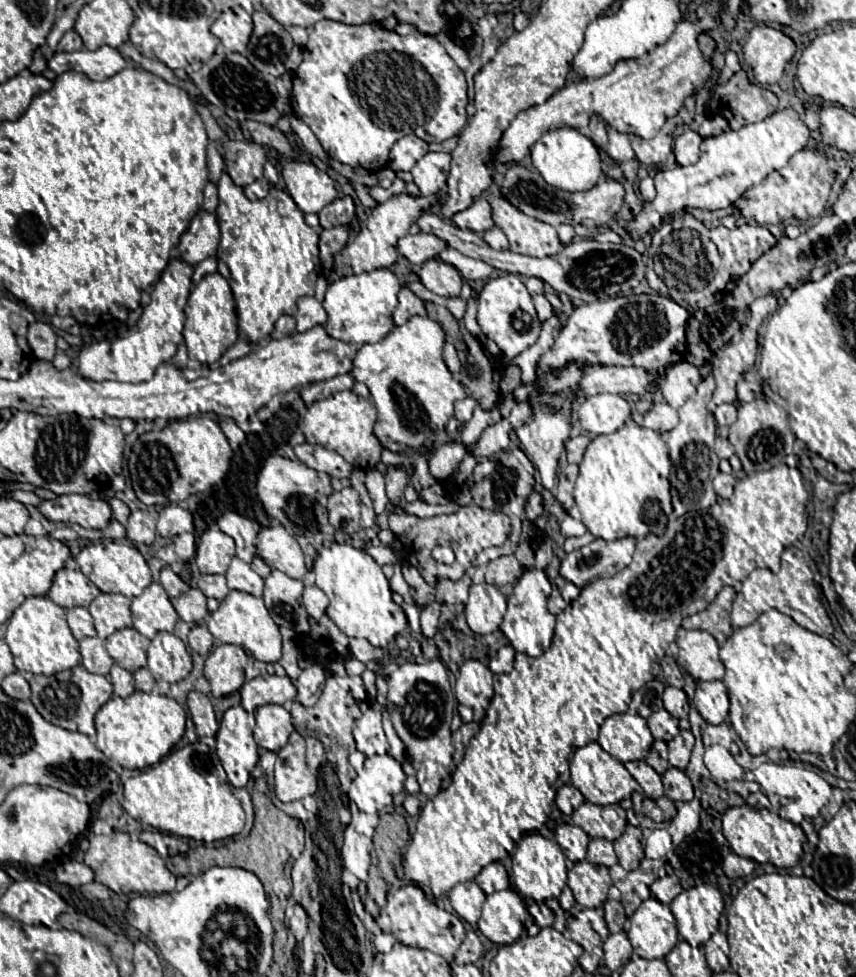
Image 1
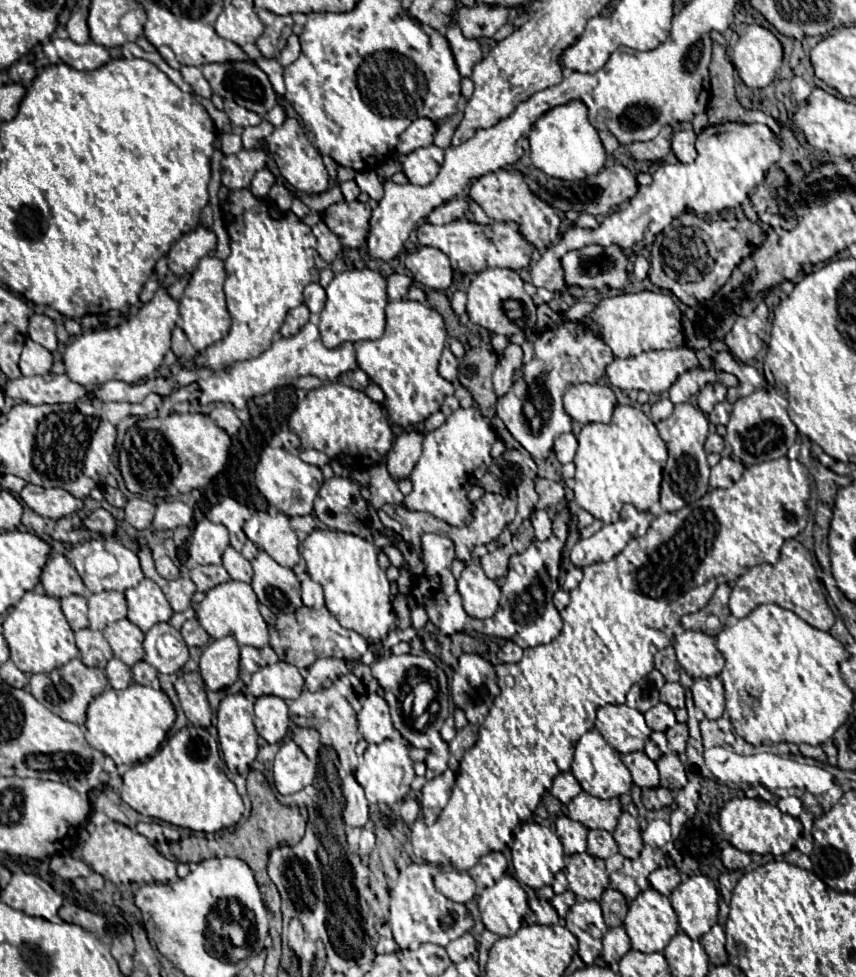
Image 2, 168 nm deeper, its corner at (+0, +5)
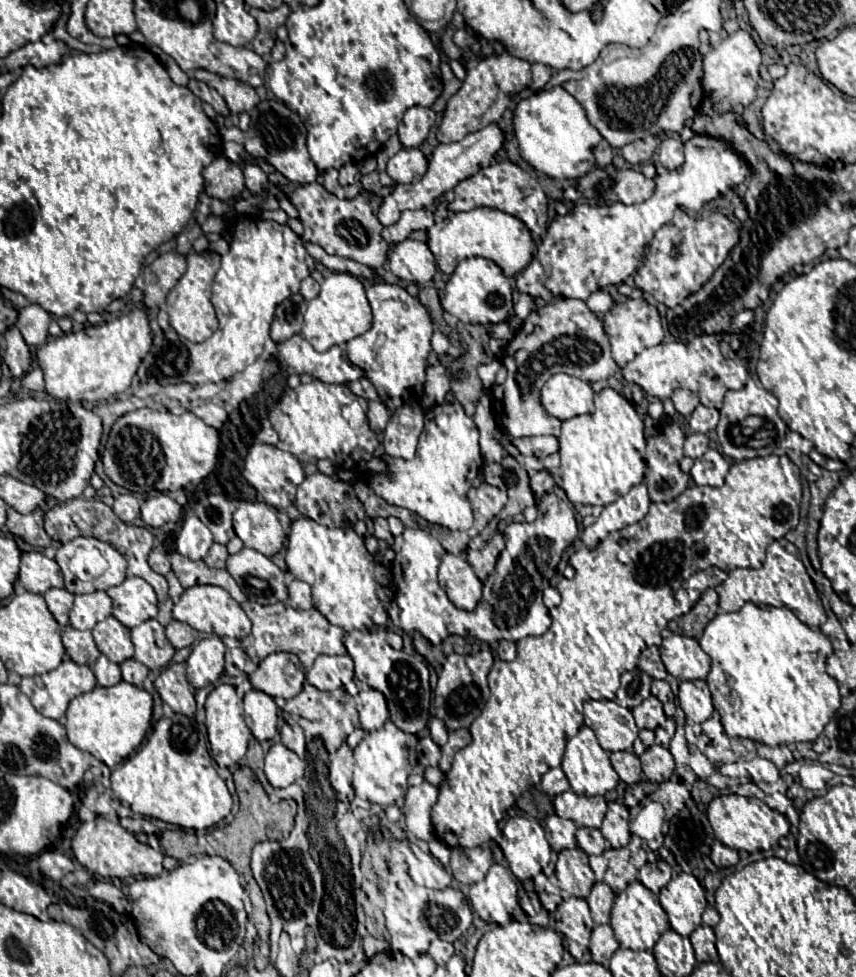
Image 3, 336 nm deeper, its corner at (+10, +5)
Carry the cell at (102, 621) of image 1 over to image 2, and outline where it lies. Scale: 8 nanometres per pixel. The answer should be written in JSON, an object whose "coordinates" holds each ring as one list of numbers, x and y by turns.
{"coordinates":[[104,590,88,596,88,620,92,630,104,630,122,618,126,618,126,598,122,592]]}

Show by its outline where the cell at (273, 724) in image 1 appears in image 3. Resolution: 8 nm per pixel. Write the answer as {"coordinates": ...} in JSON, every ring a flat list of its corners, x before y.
{"coordinates":[[250,690,244,694,244,712,246,712,246,724,252,730,256,740,270,740,278,732,278,706,274,704,272,696]]}

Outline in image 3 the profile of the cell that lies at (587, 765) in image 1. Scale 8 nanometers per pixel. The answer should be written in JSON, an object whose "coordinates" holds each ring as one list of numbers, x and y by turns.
{"coordinates":[[582,726,580,732,568,740,566,752,562,758,562,770,570,782,572,792,576,792,578,796,606,794,608,790,614,790,618,786,618,774,614,772,614,768,610,764,608,752,600,748,596,734,588,726]]}

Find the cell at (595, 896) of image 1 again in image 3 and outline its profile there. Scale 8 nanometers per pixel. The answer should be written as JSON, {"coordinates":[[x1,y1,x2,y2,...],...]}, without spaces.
{"coordinates":[[580,848,558,854,556,878,558,886,576,898,586,898,594,886,594,872,588,866,588,856]]}

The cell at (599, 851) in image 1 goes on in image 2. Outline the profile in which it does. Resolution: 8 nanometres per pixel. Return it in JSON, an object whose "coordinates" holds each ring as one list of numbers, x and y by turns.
{"coordinates":[[590,830,588,832,588,854,596,856,596,858,610,858,618,852,618,844,614,842,612,834,606,830]]}

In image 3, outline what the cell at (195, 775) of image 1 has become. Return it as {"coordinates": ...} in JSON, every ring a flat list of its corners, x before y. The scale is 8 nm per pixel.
{"coordinates":[[178,716,172,718,160,718,154,726,148,738,112,772,112,792,120,800,120,804,132,808,136,814,152,816,182,828,210,828,218,824,222,818,226,818,232,810,232,796,226,788,226,782,216,774,212,766,212,758,208,752,208,734,206,728,190,718,190,716]]}

